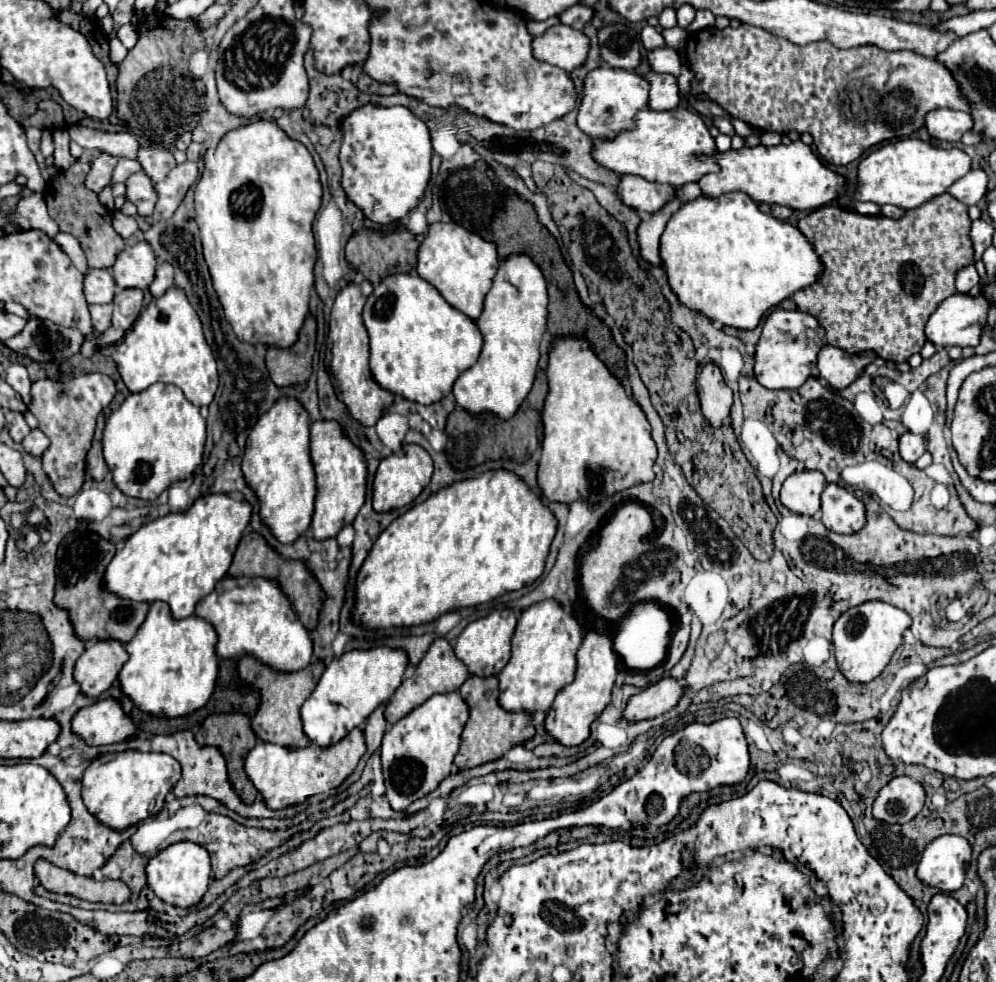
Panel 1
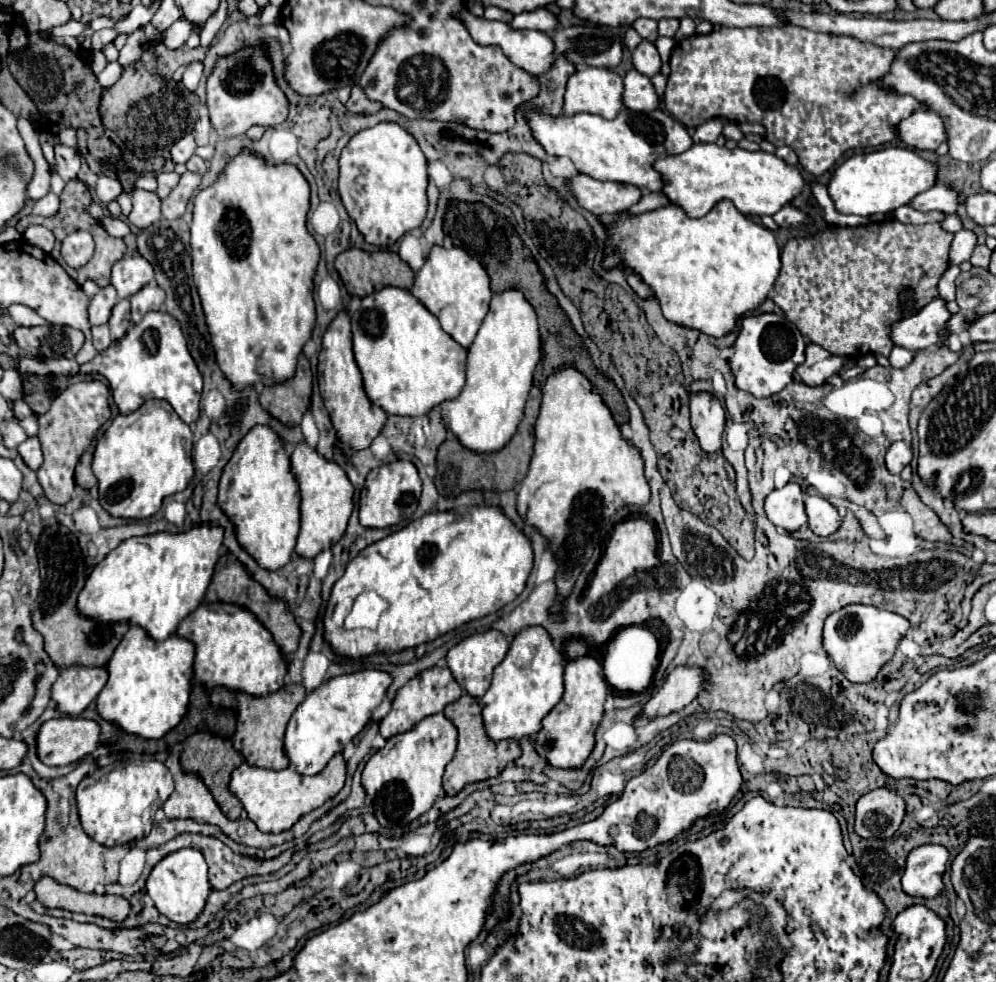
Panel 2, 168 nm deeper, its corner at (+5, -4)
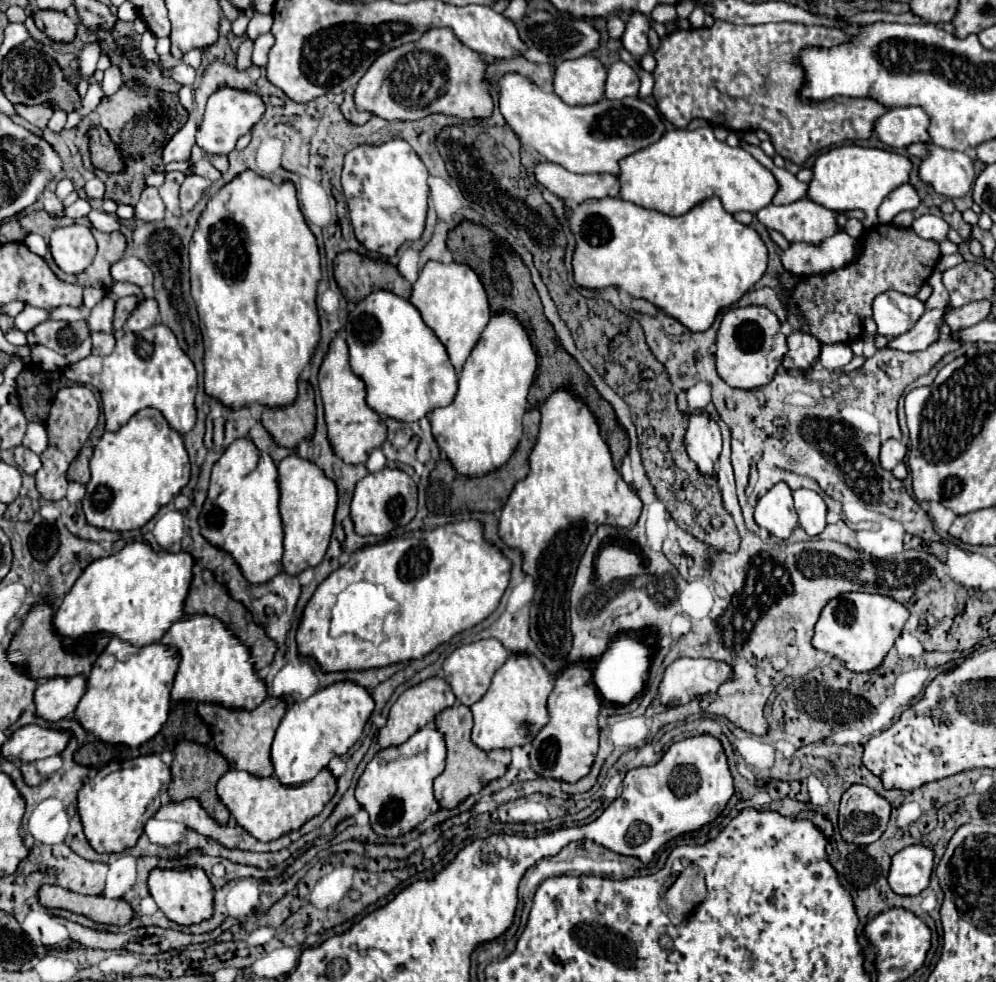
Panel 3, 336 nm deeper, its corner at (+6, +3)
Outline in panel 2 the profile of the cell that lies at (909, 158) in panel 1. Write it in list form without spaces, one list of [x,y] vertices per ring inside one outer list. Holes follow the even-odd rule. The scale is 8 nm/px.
[[[883,148],[867,154],[853,154],[839,164],[827,184],[833,206],[841,214],[887,214],[907,204],[913,196],[935,186],[937,166],[923,160],[909,148]]]

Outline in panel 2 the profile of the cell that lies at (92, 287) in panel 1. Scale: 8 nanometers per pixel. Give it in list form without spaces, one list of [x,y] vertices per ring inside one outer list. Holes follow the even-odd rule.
[[[113,286],[101,288],[99,294],[95,298],[91,298],[91,304],[89,304],[89,322],[93,326],[107,324],[109,316],[111,316],[111,310],[117,304],[117,300],[119,298],[117,298],[117,292],[113,292]]]

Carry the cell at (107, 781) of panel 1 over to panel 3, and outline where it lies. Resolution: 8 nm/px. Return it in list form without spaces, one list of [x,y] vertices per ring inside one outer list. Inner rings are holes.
[[[152,753],[133,759],[132,767],[122,767],[92,781],[94,785],[90,787],[90,781],[84,783],[77,796],[77,811],[84,825],[84,835],[98,853],[118,853],[136,845],[146,822],[161,806],[159,795],[168,789],[170,767],[159,754]]]

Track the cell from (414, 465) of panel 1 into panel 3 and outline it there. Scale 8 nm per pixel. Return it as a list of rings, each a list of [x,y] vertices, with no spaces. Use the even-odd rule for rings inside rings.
[[[384,467],[382,471],[368,473],[364,479],[356,483],[354,499],[352,499],[352,521],[358,535],[388,535],[396,527],[406,527],[416,515],[416,483],[402,469]]]

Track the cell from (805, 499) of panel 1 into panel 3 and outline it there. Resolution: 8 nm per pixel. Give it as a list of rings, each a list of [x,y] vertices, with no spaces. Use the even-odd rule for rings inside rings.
[[[776,483],[764,497],[760,497],[754,519],[760,527],[766,527],[770,535],[788,539],[798,525],[798,515],[794,509],[794,499],[788,483]]]

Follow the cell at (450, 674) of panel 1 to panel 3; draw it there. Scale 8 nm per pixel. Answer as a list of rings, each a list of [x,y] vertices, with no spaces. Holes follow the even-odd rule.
[[[430,677],[418,685],[412,685],[410,689],[406,689],[396,703],[390,707],[390,715],[388,715],[388,723],[380,729],[378,733],[378,743],[380,747],[390,747],[390,745],[400,745],[404,741],[408,741],[408,737],[424,727],[428,721],[432,721],[442,709],[452,707],[456,703],[456,697],[452,693],[452,687],[444,681],[444,677]]]

